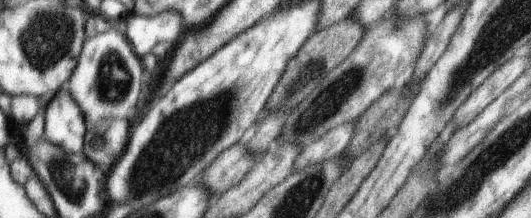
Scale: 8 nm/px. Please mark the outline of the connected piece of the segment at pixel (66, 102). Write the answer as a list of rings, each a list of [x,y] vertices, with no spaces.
[[[68,85],[49,102],[46,114],[45,137],[73,152],[85,150],[85,136],[89,128],[87,115]]]

